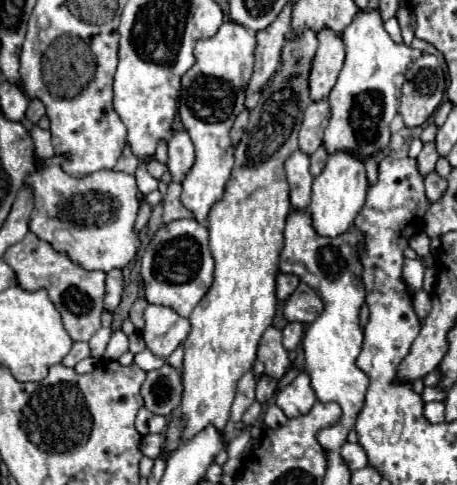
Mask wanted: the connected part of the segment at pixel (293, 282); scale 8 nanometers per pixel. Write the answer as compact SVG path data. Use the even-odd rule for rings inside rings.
M279 274L277 276L277 298L279 300L287 300L295 288L299 286L299 278L293 274Z

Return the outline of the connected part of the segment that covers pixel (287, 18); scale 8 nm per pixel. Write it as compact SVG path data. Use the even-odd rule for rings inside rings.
M285 6L269 28L257 32L255 72L249 80L249 92L259 92L277 70L281 62L281 48L289 28L291 28L291 6Z

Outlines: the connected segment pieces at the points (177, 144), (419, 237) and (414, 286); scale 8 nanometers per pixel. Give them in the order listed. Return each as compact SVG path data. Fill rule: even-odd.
M177 130L169 142L169 162L167 162L173 182L183 182L193 162L195 162L193 142L185 130Z
M424 231L415 234L409 241L409 246L420 257L424 257L430 254L430 238Z
M413 258L413 260L403 262L403 280L407 282L407 288L411 292L421 290L421 286L423 286L423 270L425 270L425 264L423 264L421 258Z

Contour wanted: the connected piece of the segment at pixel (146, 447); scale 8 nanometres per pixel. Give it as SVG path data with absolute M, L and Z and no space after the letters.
M147 434L147 436L143 436L143 440L141 440L141 452L147 458L155 460L161 454L161 436L159 434Z

